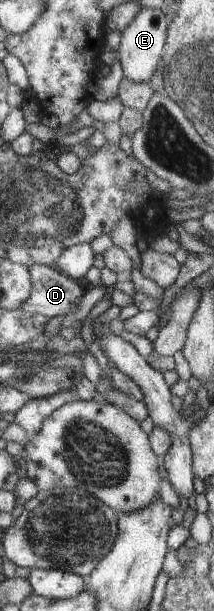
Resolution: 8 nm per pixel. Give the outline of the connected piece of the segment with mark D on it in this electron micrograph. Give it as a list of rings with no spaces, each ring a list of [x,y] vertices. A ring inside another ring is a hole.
[[[33,264],[28,266],[27,269],[32,275],[32,294],[18,310],[30,313],[32,316],[42,314],[48,319],[68,316],[76,311],[79,302],[85,295],[85,291],[74,279],[67,277],[55,267],[46,266],[45,264]]]

